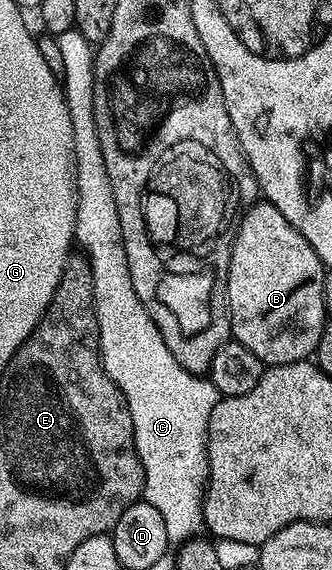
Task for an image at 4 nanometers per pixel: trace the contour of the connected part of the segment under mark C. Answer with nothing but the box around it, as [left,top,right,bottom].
[57,28,221,544]

